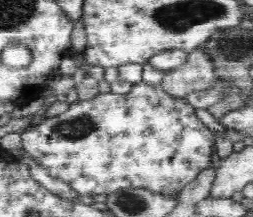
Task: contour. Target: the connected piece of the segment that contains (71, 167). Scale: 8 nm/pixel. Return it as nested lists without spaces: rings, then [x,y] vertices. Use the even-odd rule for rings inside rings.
[[[143,81],[137,83],[127,94],[99,93],[97,96],[87,100],[78,100],[69,105],[68,110],[55,117],[42,118],[26,131],[20,134],[22,140],[22,148],[37,162],[41,164],[53,178],[61,178],[63,182],[67,182],[79,195],[89,194],[106,194],[127,190],[128,188],[142,188],[143,190],[161,194],[166,197],[175,197],[185,188],[186,184],[196,179],[201,171],[207,170],[212,164],[211,155],[213,154],[213,146],[215,146],[215,137],[213,131],[205,126],[195,114],[194,107],[184,98],[177,98],[165,92],[161,85],[149,85]]]

